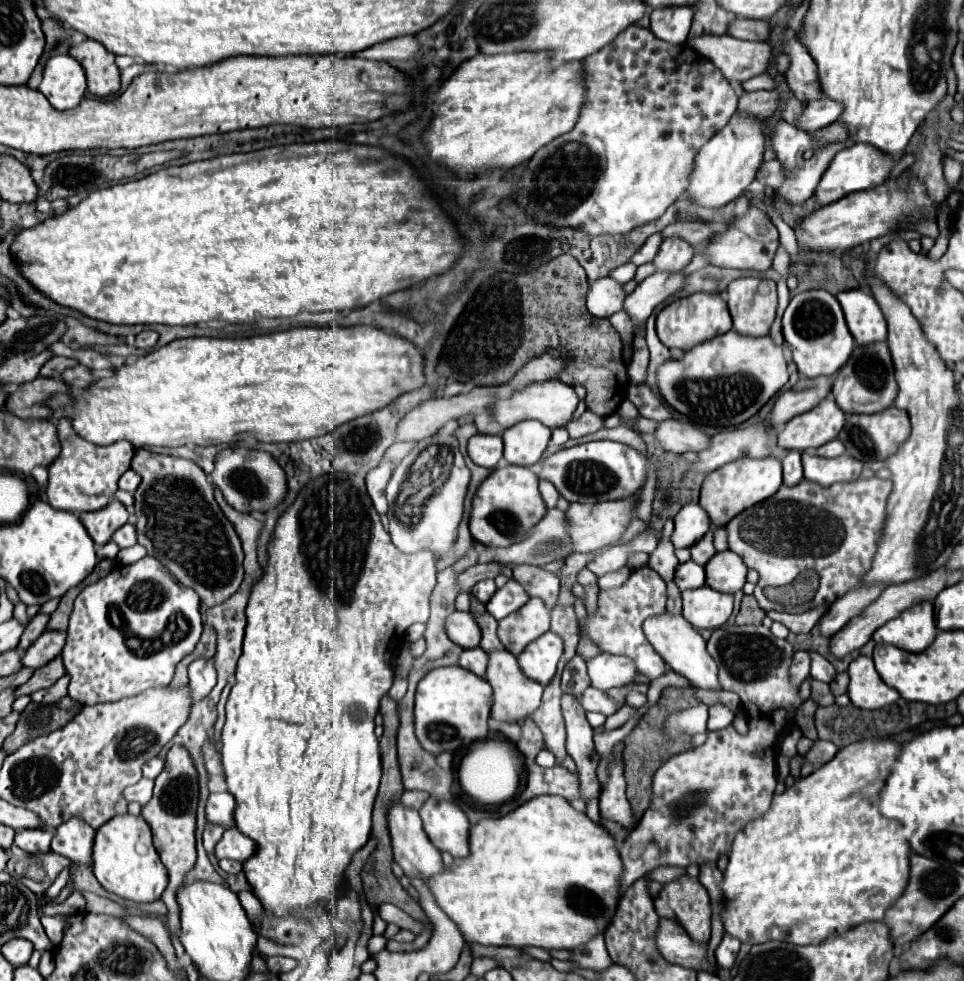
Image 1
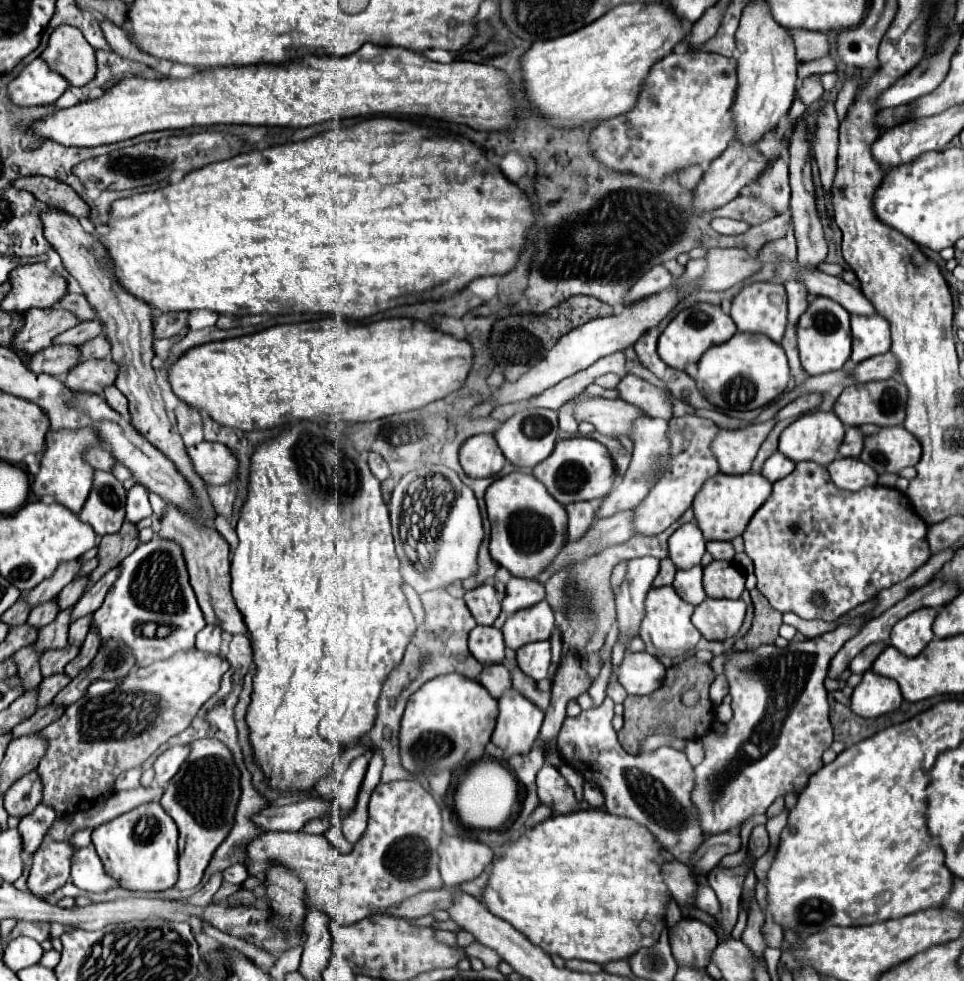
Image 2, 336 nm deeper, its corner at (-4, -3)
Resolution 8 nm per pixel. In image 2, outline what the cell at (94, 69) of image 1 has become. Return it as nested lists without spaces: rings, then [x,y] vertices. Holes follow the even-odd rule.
[[[60,25],[40,57],[74,87],[84,87],[96,77],[96,51],[74,27]]]

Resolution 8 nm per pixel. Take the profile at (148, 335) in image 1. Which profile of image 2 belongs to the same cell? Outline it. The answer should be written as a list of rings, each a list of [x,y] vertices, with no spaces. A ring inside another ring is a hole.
[[[186,311],[180,313],[162,313],[158,319],[154,319],[154,339],[174,337],[186,327]]]

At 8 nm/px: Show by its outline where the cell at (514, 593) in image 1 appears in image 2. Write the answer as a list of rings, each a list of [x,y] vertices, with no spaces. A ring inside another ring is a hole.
[[[512,577],[506,585],[506,597],[502,601],[502,611],[506,611],[508,615],[532,607],[536,603],[540,603],[546,597],[544,593],[544,585],[534,581],[534,579],[520,579],[520,577]]]

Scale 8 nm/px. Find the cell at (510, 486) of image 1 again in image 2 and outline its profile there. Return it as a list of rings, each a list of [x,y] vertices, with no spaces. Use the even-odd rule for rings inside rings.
[[[514,471],[496,479],[486,491],[486,507],[492,525],[490,555],[514,577],[534,579],[544,571],[544,563],[550,563],[560,545],[566,543],[566,509],[530,473]]]

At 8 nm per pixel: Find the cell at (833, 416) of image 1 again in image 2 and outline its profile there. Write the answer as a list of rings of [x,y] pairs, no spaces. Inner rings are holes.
[[[814,411],[814,413],[806,413],[798,417],[794,423],[790,423],[782,431],[778,451],[796,463],[814,461],[818,465],[828,465],[836,459],[834,455],[842,443],[842,437],[844,437],[844,425],[832,411]]]

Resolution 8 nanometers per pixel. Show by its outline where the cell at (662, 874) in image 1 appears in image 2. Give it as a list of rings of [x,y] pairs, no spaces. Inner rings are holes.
[[[698,885],[696,897],[694,897],[694,905],[710,915],[716,915],[720,911],[720,903],[716,899],[716,893],[712,891],[710,885]]]

